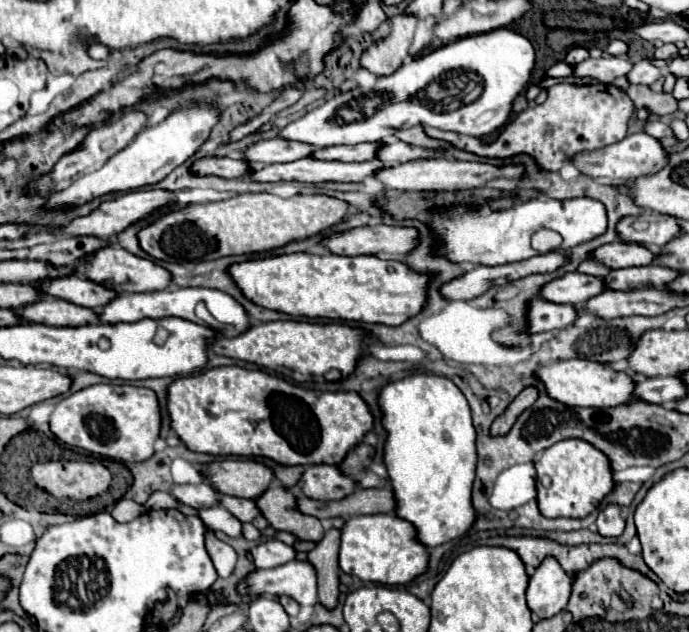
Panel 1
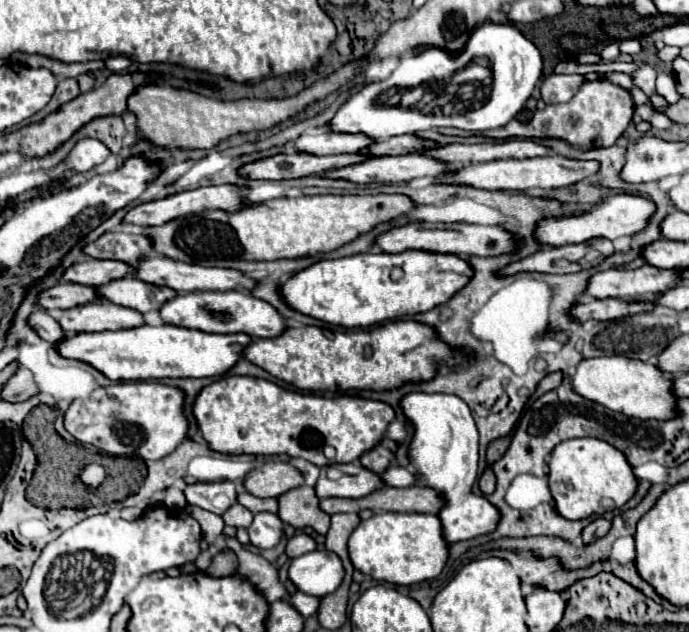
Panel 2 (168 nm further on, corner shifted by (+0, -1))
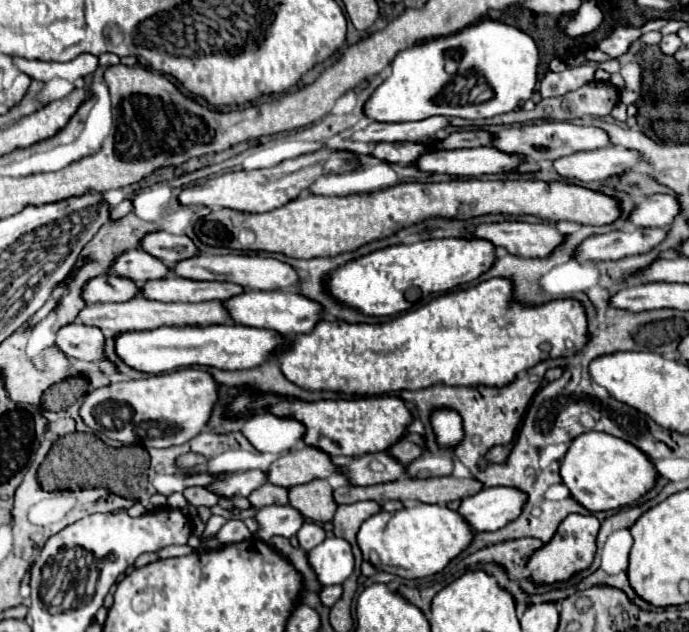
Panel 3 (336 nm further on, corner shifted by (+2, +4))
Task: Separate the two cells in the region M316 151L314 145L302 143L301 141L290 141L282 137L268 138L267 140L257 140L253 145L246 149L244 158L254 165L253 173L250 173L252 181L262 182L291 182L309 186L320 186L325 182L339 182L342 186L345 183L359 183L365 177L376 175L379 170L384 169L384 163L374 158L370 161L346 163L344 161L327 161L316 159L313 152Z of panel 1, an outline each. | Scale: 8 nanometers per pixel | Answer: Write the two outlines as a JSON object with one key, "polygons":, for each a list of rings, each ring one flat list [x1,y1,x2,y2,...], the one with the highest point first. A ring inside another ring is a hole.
{"polygons":[[[277,136,275,139,257,140,246,149,244,158,250,161,254,167,259,167,274,163,290,163,312,157,315,151,314,145,301,141,290,141]],[[307,157,290,163,260,165,250,173,252,181,262,182,291,182,309,186,320,186,325,182,359,183,365,177,376,175,379,170,384,169,384,163,374,158,370,161,346,163,344,161,327,161]]]}

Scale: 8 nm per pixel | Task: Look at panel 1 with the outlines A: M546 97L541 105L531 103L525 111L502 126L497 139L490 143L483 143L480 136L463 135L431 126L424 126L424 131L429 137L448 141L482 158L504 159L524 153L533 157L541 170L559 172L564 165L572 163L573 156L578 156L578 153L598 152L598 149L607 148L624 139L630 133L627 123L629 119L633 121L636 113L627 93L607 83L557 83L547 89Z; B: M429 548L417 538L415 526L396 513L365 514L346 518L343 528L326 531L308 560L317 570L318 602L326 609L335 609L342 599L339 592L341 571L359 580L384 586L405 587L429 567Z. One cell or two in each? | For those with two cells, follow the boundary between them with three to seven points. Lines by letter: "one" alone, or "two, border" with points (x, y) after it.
A: one
B: two, border (341, 528), (337, 560), (342, 570)

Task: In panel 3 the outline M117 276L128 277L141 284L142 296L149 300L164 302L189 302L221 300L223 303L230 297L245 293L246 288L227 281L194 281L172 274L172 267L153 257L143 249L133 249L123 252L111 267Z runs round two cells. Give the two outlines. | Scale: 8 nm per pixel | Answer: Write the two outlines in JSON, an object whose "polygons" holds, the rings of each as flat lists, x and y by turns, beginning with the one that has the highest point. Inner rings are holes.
{"polygons":[[[140,248,123,252,111,269,117,276,128,277,140,284,172,274,172,267]],[[175,274,141,284,142,296,164,302,189,302,221,300,245,293,246,288,227,281,194,281]]]}

